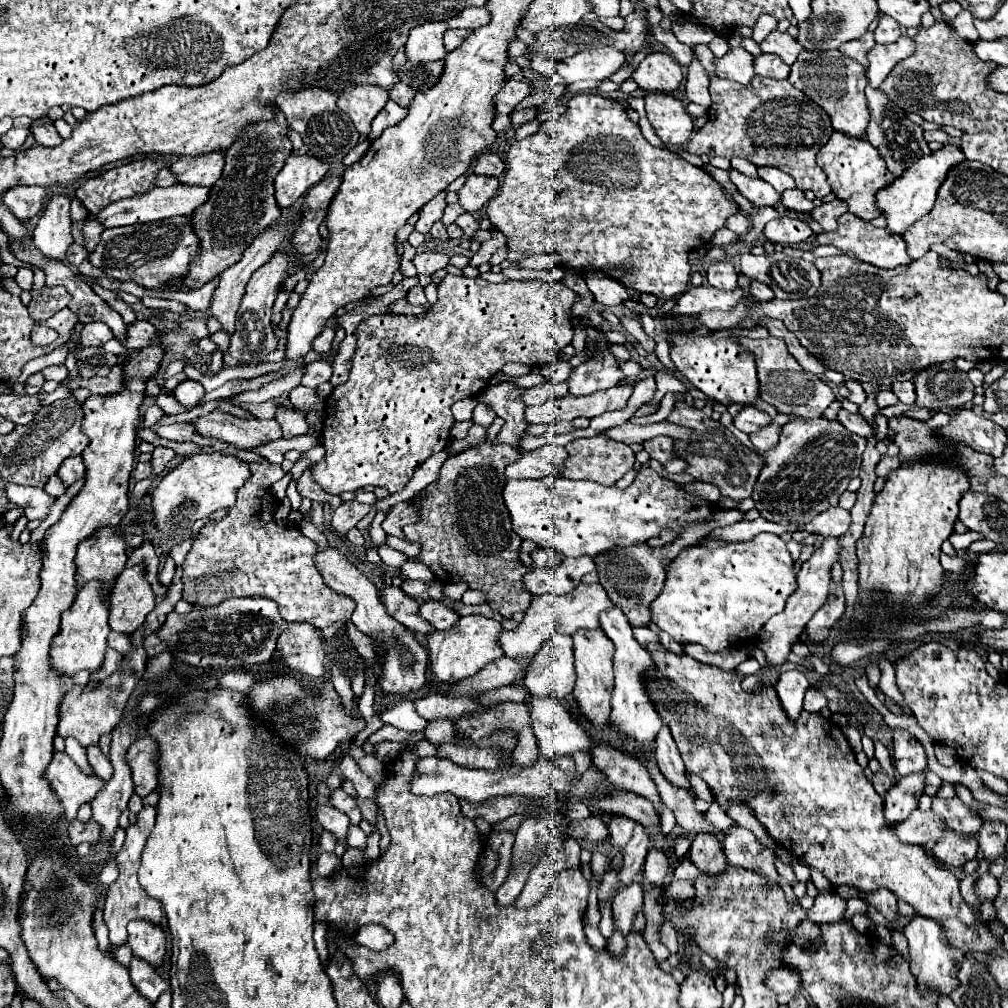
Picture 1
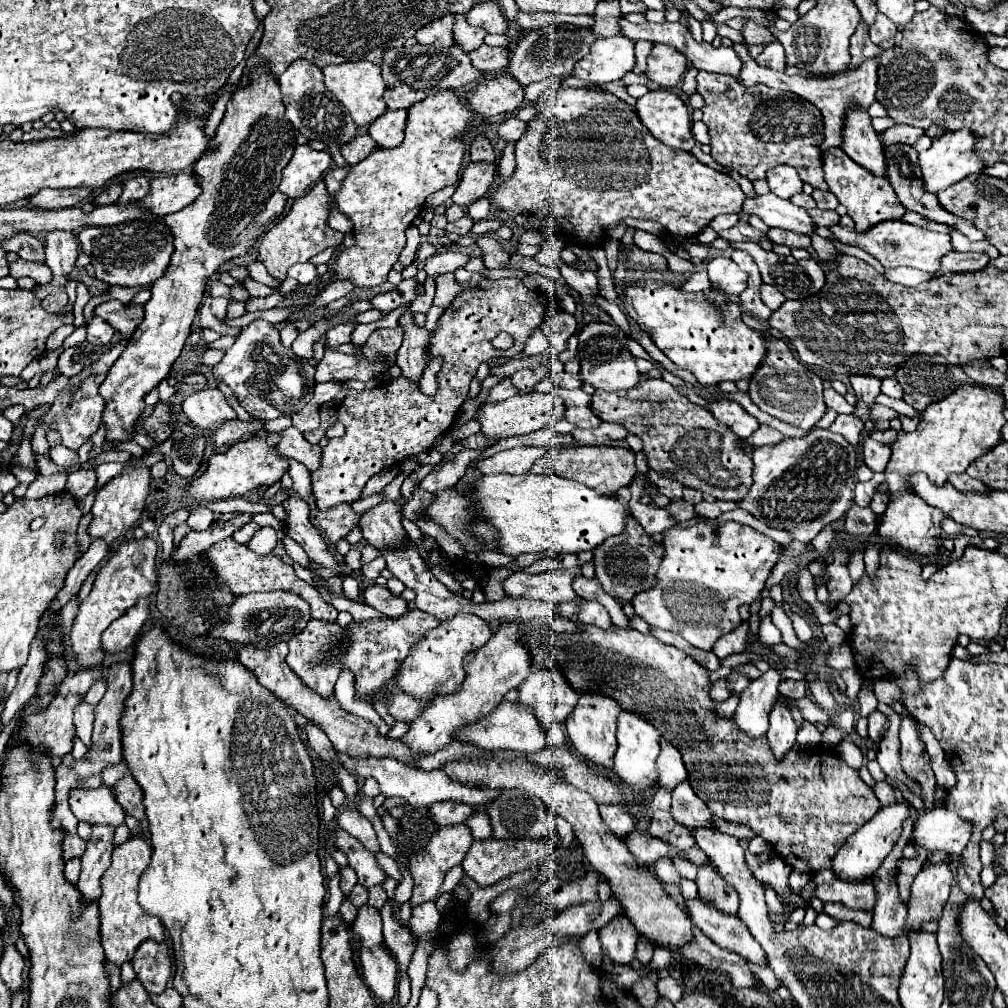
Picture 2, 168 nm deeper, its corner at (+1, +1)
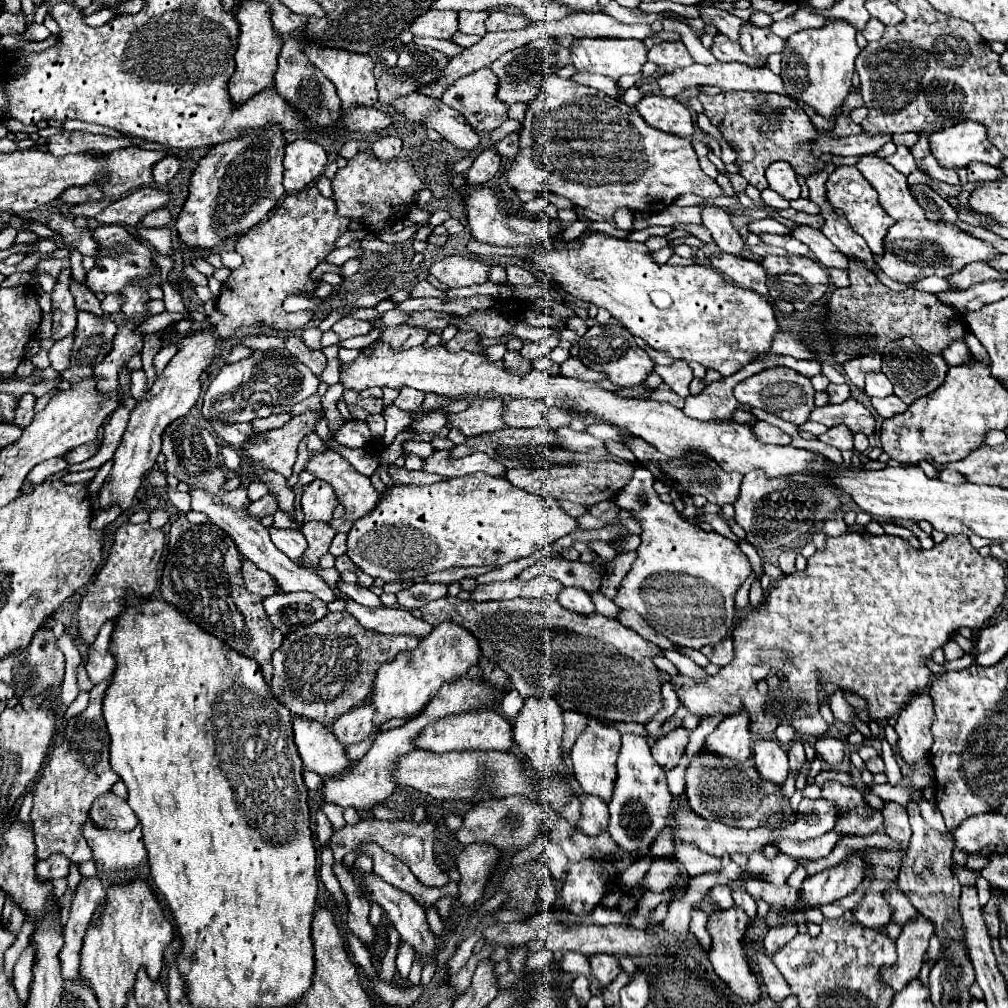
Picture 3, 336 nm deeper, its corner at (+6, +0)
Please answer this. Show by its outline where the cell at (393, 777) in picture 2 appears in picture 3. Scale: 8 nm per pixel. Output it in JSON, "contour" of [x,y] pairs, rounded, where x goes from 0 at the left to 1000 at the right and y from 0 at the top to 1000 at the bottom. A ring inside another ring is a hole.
{"contour":[[[291,713],[291,735],[297,751],[305,765],[316,767],[318,771],[332,771],[346,763],[342,741],[332,735],[328,723],[309,713]]]}

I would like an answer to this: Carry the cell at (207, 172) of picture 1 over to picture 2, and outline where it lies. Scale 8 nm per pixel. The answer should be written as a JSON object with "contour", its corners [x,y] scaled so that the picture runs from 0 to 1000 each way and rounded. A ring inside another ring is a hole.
{"contour":[[[175,171],[151,177],[149,192],[141,196],[139,202],[149,206],[157,214],[165,214],[169,210],[181,208],[196,194],[198,194],[198,183],[194,179],[194,173]]]}

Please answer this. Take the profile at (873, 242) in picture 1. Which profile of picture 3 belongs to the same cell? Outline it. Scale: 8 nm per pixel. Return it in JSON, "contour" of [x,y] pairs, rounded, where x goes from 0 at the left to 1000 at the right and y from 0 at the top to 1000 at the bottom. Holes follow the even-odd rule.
{"contour":[[[890,219],[878,235],[878,253],[868,255],[868,259],[878,269],[880,275],[884,275],[886,279],[904,283],[922,273],[941,275],[943,271],[955,267],[957,263],[965,259],[979,259],[989,253],[991,249],[983,241],[961,233],[949,223],[924,221],[924,219],[912,219],[912,221],[910,219]]]}

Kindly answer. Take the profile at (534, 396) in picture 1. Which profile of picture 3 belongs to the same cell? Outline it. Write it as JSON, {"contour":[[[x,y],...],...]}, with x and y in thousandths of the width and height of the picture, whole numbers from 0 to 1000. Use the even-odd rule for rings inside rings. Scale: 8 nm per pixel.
{"contour":[[[564,354],[559,362],[557,362],[557,372],[561,374],[568,374],[568,376],[582,376],[582,378],[598,378],[598,370],[590,370],[588,366],[580,366],[580,362],[570,356],[570,354]]]}

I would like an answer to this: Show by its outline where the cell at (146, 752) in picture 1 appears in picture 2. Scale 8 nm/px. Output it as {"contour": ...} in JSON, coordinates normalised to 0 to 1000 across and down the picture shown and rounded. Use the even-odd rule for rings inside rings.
{"contour":[[[125,766],[123,772],[119,772],[113,780],[111,780],[117,798],[121,800],[121,804],[137,813],[143,813],[143,786],[139,786],[139,780],[135,778],[135,772],[131,770],[131,766]]]}

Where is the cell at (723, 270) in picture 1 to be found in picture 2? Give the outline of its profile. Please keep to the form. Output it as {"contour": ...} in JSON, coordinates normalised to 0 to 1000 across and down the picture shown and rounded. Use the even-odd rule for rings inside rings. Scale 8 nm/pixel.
{"contour":[[[712,254],[702,260],[702,274],[706,284],[722,294],[734,294],[742,278],[740,270],[736,270],[730,260],[720,254]]]}

